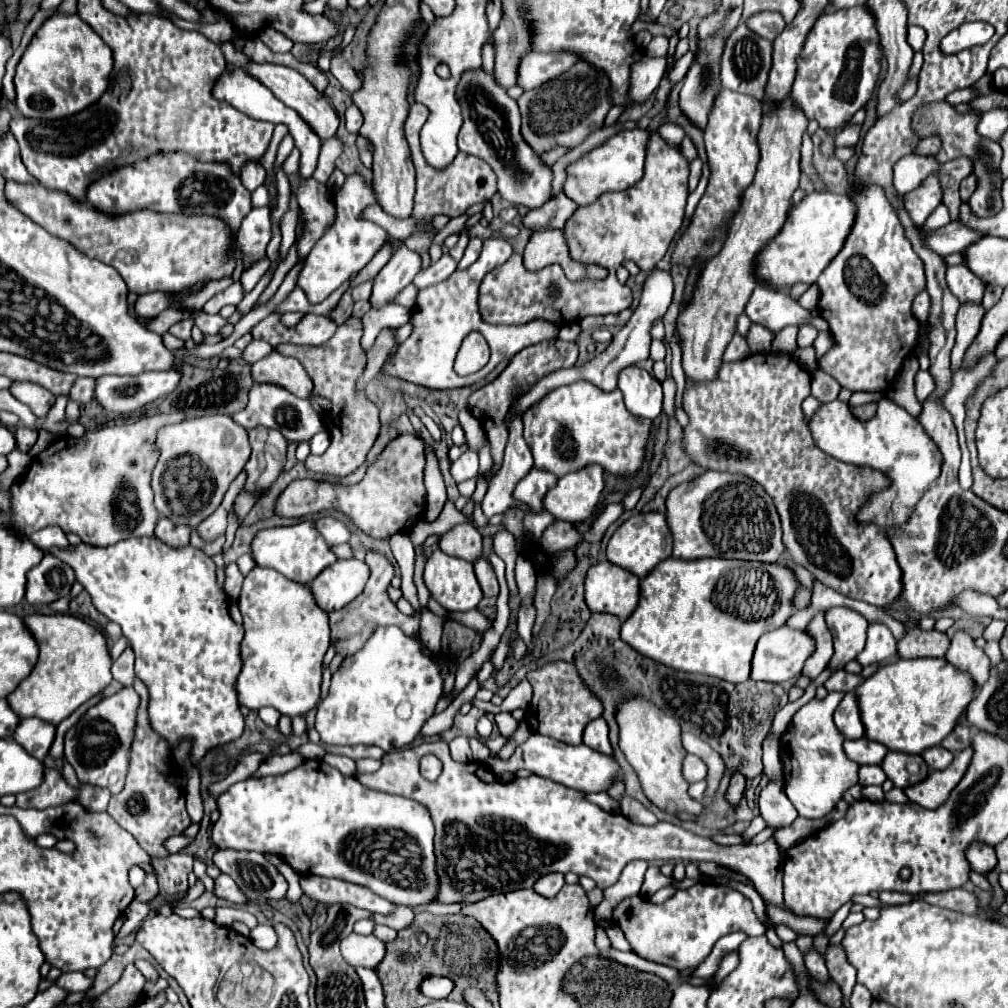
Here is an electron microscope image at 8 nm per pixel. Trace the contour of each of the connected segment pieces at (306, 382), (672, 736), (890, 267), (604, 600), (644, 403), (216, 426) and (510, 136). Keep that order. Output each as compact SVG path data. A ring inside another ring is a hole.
M273 352L271 356L255 362L251 372L255 384L277 384L297 398L311 398L313 382L295 358L285 358L279 352Z
M635 698L619 706L619 746L635 768L645 796L663 812L671 816L691 814L697 816L703 810L703 804L689 796L689 782L683 778L683 758L687 756L681 744L681 726L669 714L663 714L651 702L643 702L643 698Z
M849 180L847 196L855 204L855 224L843 250L835 256L835 262L831 262L817 280L821 290L821 316L829 322L835 340L835 346L821 358L819 366L851 392L885 392L891 388L905 356L909 356L915 346L919 322L911 314L911 302L925 288L923 260L915 254L911 242L907 240L897 212L881 186L867 184L859 190L859 186L853 186Z
M611 562L589 568L585 578L585 604L593 614L615 614L621 622L629 618L639 600L639 578Z
M637 366L623 368L619 372L617 388L623 392L625 406L633 416L655 420L661 414L663 390L661 384L649 372L645 372L643 378L641 368Z
M201 416L193 420L183 420L173 426L165 426L159 432L159 462L153 470L153 492L155 492L155 508L161 516L169 518L175 524L199 526L207 516L211 516L223 500L229 484L241 474L247 458L249 458L249 440L247 430L239 426L231 416Z
M467 70L457 84L457 102L463 112L463 126L459 132L459 150L483 158L497 176L497 192L503 200L525 206L541 208L551 198L553 172L543 158L525 142L521 134L521 112L517 102L507 94L495 74L479 70Z

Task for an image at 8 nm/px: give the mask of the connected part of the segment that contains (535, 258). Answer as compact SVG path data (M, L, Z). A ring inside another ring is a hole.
M561 230L531 234L525 254L523 254L523 266L529 272L537 272L537 270L543 270L545 266L555 264L555 262L559 262L563 266L569 280L581 280L585 276L587 278L603 278L607 274L603 268L597 268L597 266L585 268L583 264L571 260L567 254L567 244L565 244Z

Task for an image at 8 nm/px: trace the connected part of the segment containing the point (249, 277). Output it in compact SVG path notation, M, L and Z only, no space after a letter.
M255 264L255 266L249 268L249 270L245 270L243 276L241 276L241 282L243 282L245 290L251 290L251 288L259 282L259 278L263 276L263 272L265 272L265 268L259 266L259 264Z

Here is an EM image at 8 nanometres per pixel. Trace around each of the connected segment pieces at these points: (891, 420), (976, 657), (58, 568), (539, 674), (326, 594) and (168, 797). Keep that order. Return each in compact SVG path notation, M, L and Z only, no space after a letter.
M887 398L879 402L875 418L867 422L857 420L849 412L849 406L845 402L827 402L817 410L809 426L815 426L815 444L823 452L831 454L841 462L879 470L889 478L891 484L881 492L869 494L867 502L859 508L855 516L859 524L875 522L875 526L879 526L879 530L887 538L891 528L899 528L909 522L917 502L941 474L943 454L937 448L937 444L929 438L919 420L915 420L911 414L907 414L903 408L899 408Z
M957 632L953 636L951 648L947 650L945 660L951 662L957 670L967 672L973 678L977 692L989 680L989 658L985 656L983 650L979 650L973 644L973 638L965 632Z
M45 554L41 564L27 574L25 600L29 604L51 604L63 596L69 596L71 582L75 582L73 570L59 558Z
M553 660L527 674L533 686L533 700L527 710L527 724L533 732L555 738L565 744L581 744L585 726L603 714L603 704L595 692L583 682L577 668L571 662Z
M349 558L349 560L337 560L333 566L327 566L311 584L311 594L317 602L319 608L323 608L325 612L333 612L343 608L347 602L351 602L365 586L369 578L369 566L357 558Z
M135 678L133 688L141 696L141 706L139 706L139 716L137 716L139 726L135 730L135 746L131 746L131 770L129 770L125 788L109 800L107 814L121 828L125 828L129 834L133 834L133 838L141 844L141 848L151 858L167 858L169 850L165 848L165 840L171 836L183 834L185 828L191 824L191 818L185 810L183 786L167 780L167 778L173 778L179 774L177 774L175 766L169 764L171 744L151 728L151 722L147 716L149 690L139 678Z

